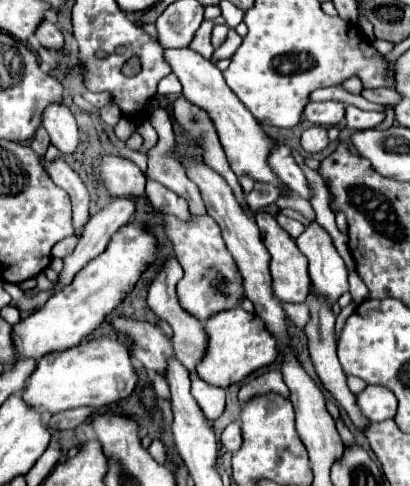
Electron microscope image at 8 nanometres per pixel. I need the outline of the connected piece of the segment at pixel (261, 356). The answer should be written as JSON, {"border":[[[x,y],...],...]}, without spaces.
{"border":[[[241,307],[217,313],[211,319],[207,319],[205,333],[207,333],[207,351],[203,361],[197,363],[195,371],[209,385],[227,389],[229,385],[245,379],[249,373],[271,365],[279,355],[277,341],[269,335],[263,321],[257,315],[243,311]]]}

